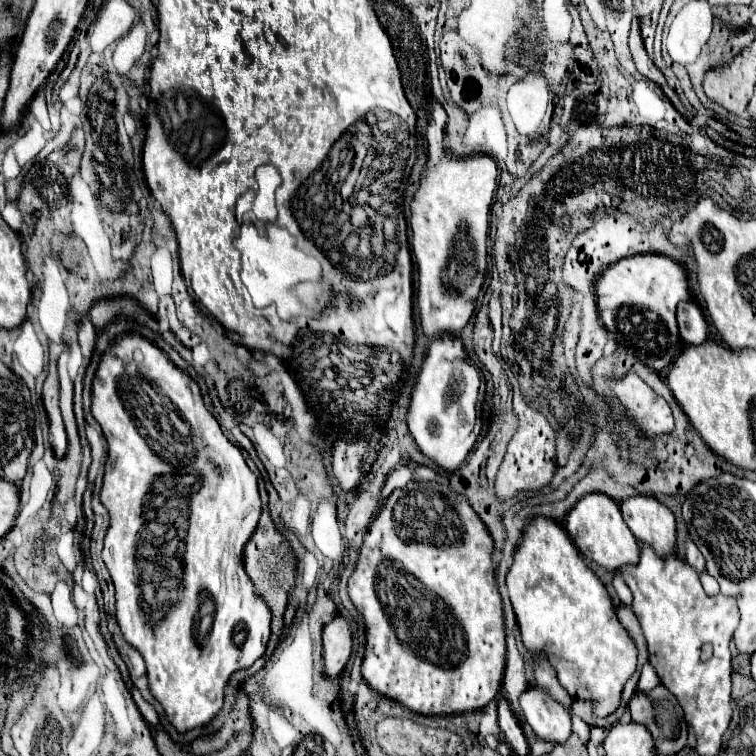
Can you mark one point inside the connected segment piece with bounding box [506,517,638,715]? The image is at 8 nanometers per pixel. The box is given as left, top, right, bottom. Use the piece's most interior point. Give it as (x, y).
(562, 609)

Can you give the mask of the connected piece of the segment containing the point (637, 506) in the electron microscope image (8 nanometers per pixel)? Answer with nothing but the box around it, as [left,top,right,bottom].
[620,495,676,557]

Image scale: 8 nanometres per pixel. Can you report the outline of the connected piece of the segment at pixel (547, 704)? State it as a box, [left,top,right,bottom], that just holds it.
[520,685,570,743]

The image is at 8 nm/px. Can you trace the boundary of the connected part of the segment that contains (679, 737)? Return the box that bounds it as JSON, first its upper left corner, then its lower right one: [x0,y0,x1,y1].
[628,691,688,755]

